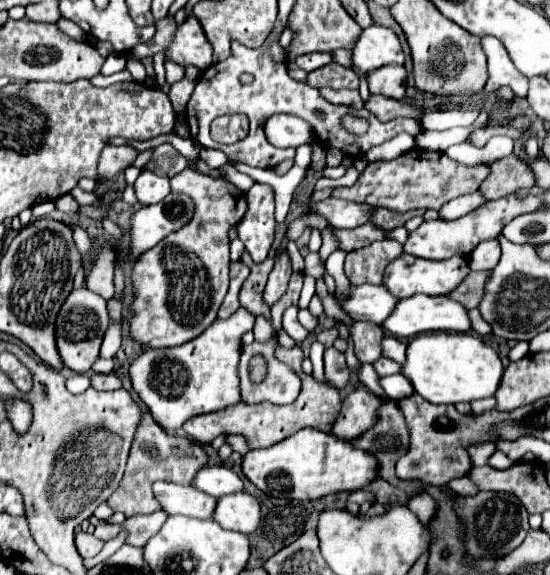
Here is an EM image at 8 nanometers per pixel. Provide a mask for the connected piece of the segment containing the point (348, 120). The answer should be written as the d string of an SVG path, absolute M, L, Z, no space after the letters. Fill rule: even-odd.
M345 117L343 125L351 131L351 133L365 133L367 131L367 121L365 119L355 119L355 117Z

